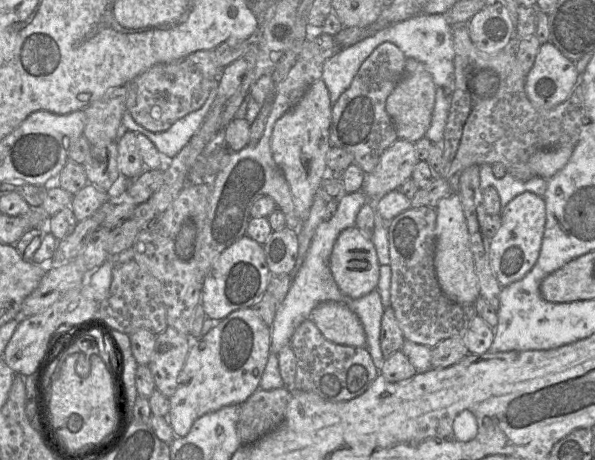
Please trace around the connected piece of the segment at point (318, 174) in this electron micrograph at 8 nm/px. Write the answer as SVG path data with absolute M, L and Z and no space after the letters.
M314 82L292 109L277 120L271 135L271 152L276 165L289 184L297 216L304 222L315 194L327 174L326 154L331 148L329 133L332 103L325 83Z

